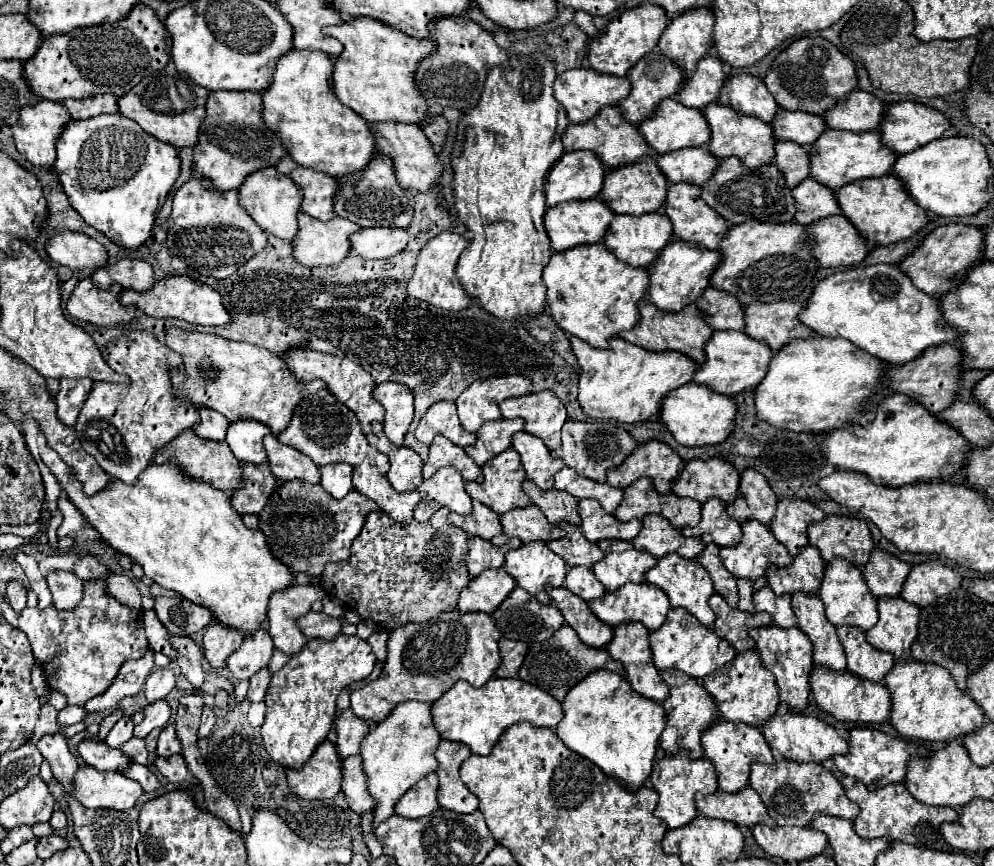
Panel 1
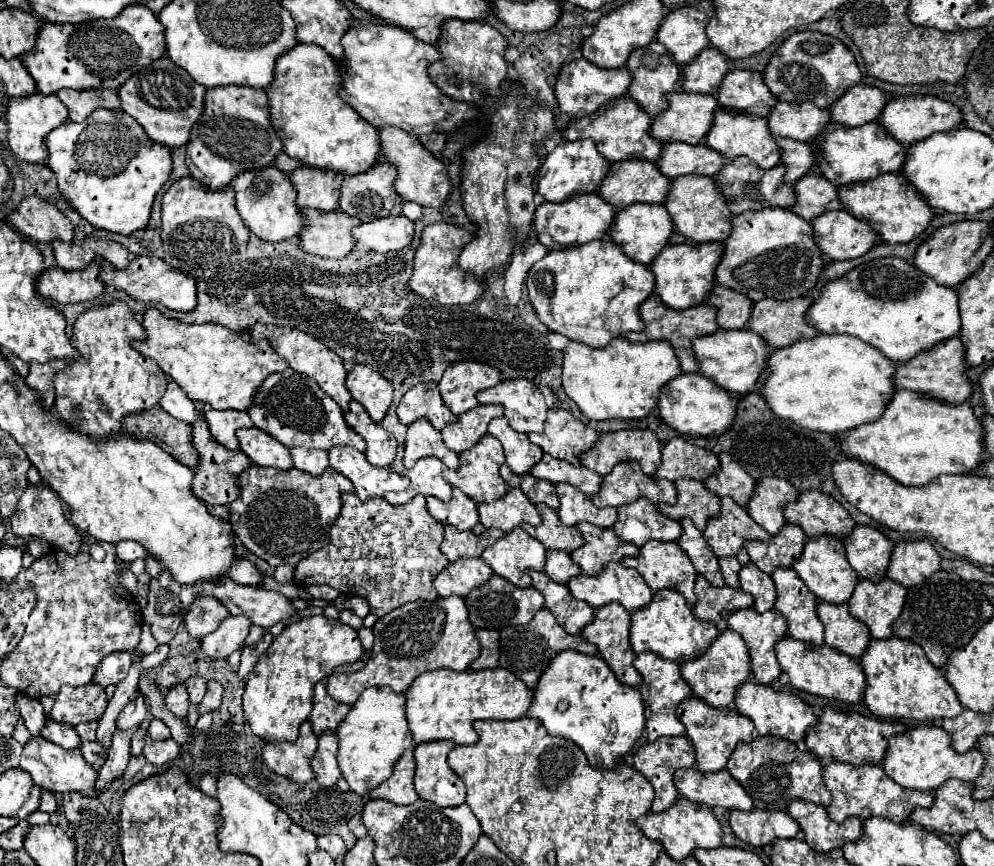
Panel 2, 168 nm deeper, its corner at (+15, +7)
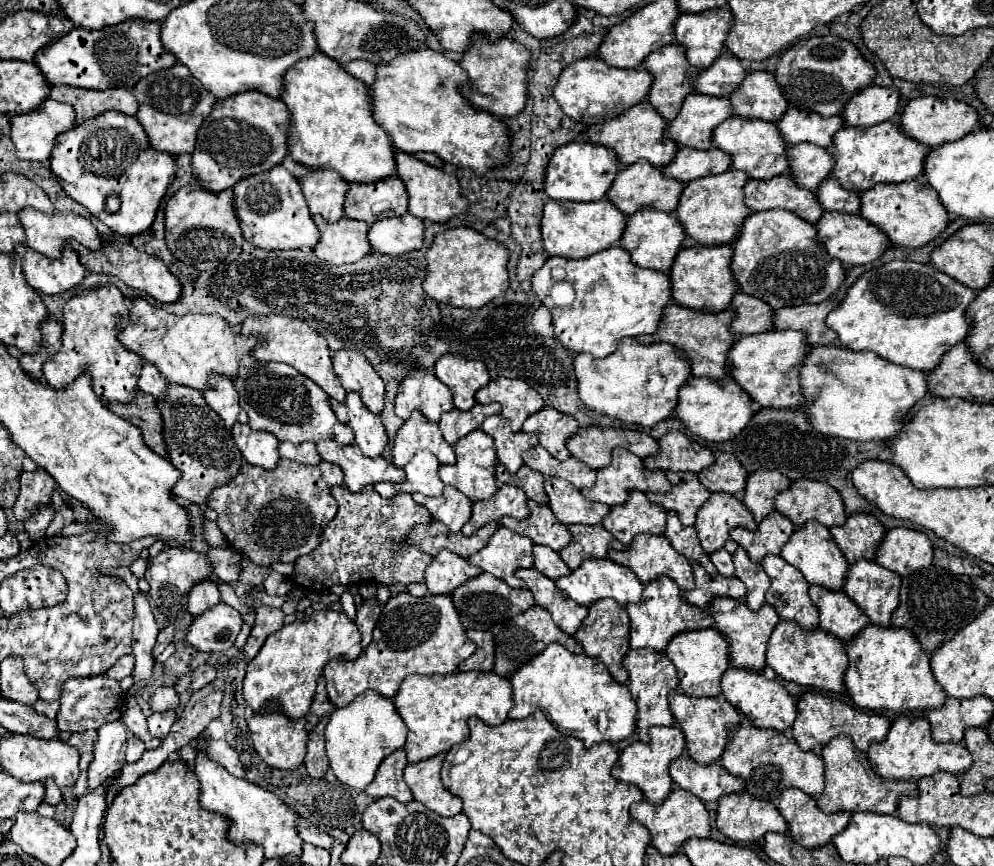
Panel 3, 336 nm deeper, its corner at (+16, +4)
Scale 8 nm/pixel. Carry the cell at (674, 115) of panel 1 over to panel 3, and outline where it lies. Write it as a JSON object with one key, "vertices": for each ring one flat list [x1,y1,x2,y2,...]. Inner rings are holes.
{"vertices":[[698,92,686,96,680,114,668,126,668,138,680,146,708,150,712,148,712,130,734,116,728,98,710,98]]}

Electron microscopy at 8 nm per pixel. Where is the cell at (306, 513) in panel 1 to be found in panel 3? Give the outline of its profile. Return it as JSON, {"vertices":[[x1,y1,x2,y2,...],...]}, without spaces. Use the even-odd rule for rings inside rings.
{"vertices":[[280,460,274,470,242,464,236,478,214,488,206,506,218,512,216,524,228,544,236,552,246,554,254,564,270,566,278,560,296,562,298,556,312,552,320,544,326,524,338,510,330,488,342,482,342,470,324,460,316,466]]}

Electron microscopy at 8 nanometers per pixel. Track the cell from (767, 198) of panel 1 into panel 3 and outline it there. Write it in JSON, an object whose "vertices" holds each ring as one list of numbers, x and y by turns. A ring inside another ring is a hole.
{"vertices":[[780,174,766,182,748,180,744,194,746,194,746,206,752,212,782,208,796,212,800,218,812,224,816,224,824,212,814,192,796,186,790,174]]}

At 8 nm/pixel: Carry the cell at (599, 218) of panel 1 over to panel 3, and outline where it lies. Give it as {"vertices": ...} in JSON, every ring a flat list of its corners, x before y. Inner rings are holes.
{"vertices":[[602,198,598,202,548,200,544,206,544,218,542,218,542,242,548,256,578,260,618,244,618,240,624,234,624,228,626,228,626,216,608,198]]}

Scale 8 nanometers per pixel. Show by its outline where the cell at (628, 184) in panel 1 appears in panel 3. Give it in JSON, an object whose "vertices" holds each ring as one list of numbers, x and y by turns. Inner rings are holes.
{"vertices":[[640,160,624,170,618,172,614,184,610,186,606,198,616,204,626,216,632,216,634,212,638,210,646,210,646,208,652,208,652,210,664,210,664,212,674,212,678,208,678,200,680,200,680,194,684,190,684,184,674,180,674,178,668,178,664,176,662,170,658,170,656,166]]}

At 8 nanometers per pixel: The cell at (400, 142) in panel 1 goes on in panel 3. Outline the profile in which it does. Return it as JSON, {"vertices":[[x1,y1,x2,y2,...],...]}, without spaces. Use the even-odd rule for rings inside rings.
{"vertices":[[396,152,396,164,398,164,398,178,404,182,408,194,410,194,410,204,408,212,418,218,426,218,432,222,448,222,454,216,466,214,468,212,468,200,462,196,458,178,454,174,444,174,442,170,428,166,426,162,410,156]]}

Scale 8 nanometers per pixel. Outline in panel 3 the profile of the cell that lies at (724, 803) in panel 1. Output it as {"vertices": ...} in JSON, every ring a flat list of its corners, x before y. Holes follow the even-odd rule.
{"vertices":[[680,756,670,764,670,778,702,802,716,802,720,796,744,790,744,780,728,774,720,762,696,764,690,756]]}

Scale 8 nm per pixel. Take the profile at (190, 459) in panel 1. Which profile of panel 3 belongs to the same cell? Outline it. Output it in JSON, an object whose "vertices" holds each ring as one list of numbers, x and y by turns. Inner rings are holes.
{"vertices":[[138,390,128,404,108,404,108,408,138,426,150,450,154,450,158,456,166,456,166,446,162,440,162,418,160,410,156,408,154,396,148,396,146,392]]}

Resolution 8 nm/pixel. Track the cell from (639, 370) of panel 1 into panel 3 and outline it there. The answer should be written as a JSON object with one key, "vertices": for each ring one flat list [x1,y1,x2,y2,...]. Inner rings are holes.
{"vertices":[[624,338,618,350,606,358,576,354,574,368,578,376,578,394,582,402,606,416,640,426,654,426,674,414,678,390,690,378,688,356,666,342,640,344,636,338]]}

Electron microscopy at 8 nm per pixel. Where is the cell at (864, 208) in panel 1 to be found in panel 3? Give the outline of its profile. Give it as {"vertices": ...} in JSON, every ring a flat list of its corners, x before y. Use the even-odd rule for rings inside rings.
{"vertices":[[910,180,904,184,878,184,876,188,860,194,862,208,860,214,878,226,894,246,904,248,922,248,924,244,932,242,940,232,948,226,948,212,944,210,938,194,934,188,924,180]]}

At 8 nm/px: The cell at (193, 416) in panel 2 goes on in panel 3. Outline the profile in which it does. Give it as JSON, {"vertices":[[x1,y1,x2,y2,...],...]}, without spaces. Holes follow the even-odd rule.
{"vertices":[[142,362,142,372,138,380,138,388,146,394,152,394,154,398,164,398,166,396,166,386,168,382,160,376,158,368,154,364]]}

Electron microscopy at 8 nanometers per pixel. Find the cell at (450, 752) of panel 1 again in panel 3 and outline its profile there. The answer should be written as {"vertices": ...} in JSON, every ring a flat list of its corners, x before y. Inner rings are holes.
{"vertices":[[446,754,422,760,418,764,408,764,404,768,404,780,410,786,414,800,424,804,428,810,440,816,456,816,462,812,462,800,442,788,440,768]]}

